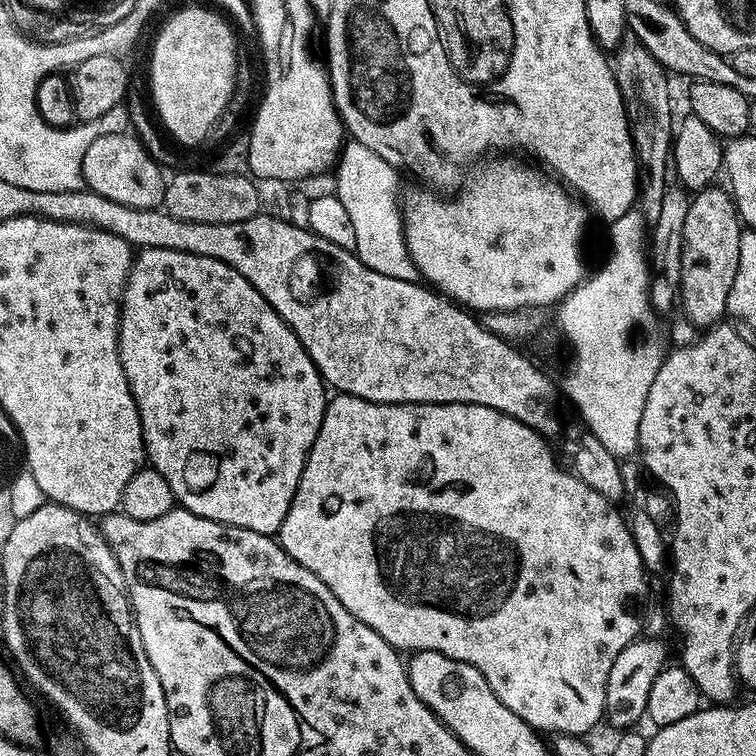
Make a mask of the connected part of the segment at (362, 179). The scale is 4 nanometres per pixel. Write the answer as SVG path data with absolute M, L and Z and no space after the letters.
M348 142L340 149L335 172L334 195L350 213L350 223L354 225L356 239L356 257L366 266L370 266L370 270L378 270L378 274L387 274L389 278L419 281L420 270L414 266L404 241L402 204L398 199L398 192L396 196L397 169L391 168L382 158L378 158L374 150Z

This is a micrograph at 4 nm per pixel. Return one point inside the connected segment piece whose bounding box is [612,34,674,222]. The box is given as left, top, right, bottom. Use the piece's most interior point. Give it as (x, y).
(642, 81)

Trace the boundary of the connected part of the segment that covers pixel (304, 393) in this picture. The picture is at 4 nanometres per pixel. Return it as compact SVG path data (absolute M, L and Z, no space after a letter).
M139 249L132 261L132 269L124 287L124 300L120 304L120 361L126 374L126 382L130 386L130 394L138 406L147 463L156 468L158 474L166 478L166 482L170 482L176 504L219 524L254 530L263 536L279 533L290 510L290 502L298 490L310 446L314 446L314 438L318 438L329 397L324 396L326 385L310 354L306 354L294 330L290 330L290 326L282 322L270 302L266 302L266 298L262 298L262 294L258 294L258 290L254 290L254 286L250 286L250 282L242 278L242 274L238 274L238 270L234 270L226 262L218 262L218 258L202 258L198 254L186 254L182 250Z

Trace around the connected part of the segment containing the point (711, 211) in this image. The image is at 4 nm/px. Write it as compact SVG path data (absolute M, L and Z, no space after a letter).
M709 186L692 197L682 230L678 308L696 330L707 330L727 315L727 300L738 272L742 222L727 189Z

